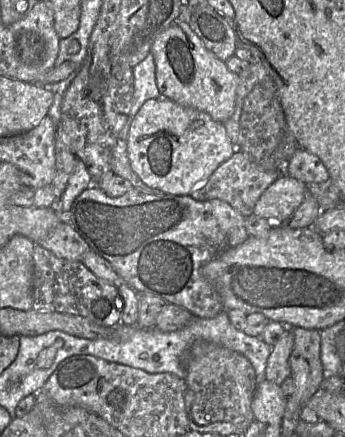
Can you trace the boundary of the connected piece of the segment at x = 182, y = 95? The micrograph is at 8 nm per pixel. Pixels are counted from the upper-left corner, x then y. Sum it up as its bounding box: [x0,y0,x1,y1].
[151,21,239,123]

